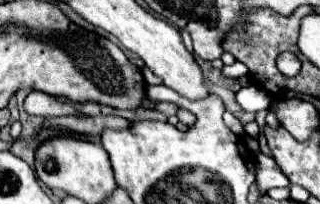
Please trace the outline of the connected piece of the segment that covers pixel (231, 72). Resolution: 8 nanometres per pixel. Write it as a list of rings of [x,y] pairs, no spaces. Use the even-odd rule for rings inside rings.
[[[236,61],[234,65],[230,65],[230,67],[224,67],[224,69],[222,69],[222,73],[224,73],[224,77],[238,79],[238,77],[242,77],[242,75],[246,75],[246,73],[248,73],[248,67],[246,67],[244,63]]]

